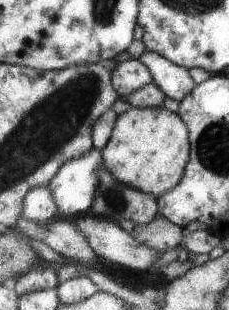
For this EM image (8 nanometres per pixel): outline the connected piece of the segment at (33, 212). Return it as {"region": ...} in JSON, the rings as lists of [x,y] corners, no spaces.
{"region":[[[46,184],[29,191],[25,197],[22,216],[42,227],[48,220],[54,219],[54,215],[59,215],[58,211],[53,189],[50,184]]]}

